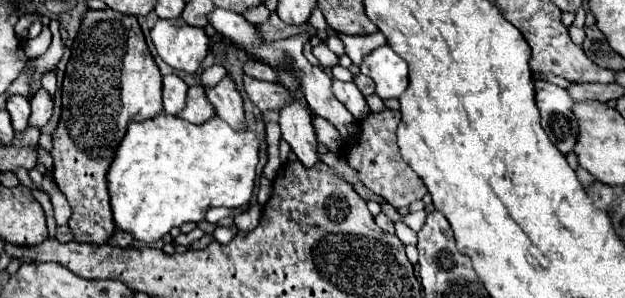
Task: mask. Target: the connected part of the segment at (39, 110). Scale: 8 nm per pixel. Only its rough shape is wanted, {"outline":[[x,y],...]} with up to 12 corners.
{"outline":[[39,87],[29,125],[41,129],[53,113],[53,97]]}

